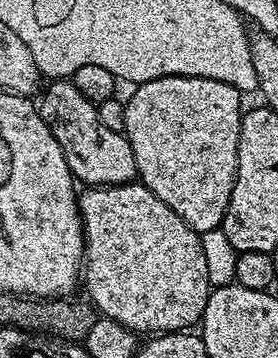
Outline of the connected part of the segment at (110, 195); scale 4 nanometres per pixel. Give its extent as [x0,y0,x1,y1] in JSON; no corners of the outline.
[78,183,212,335]

